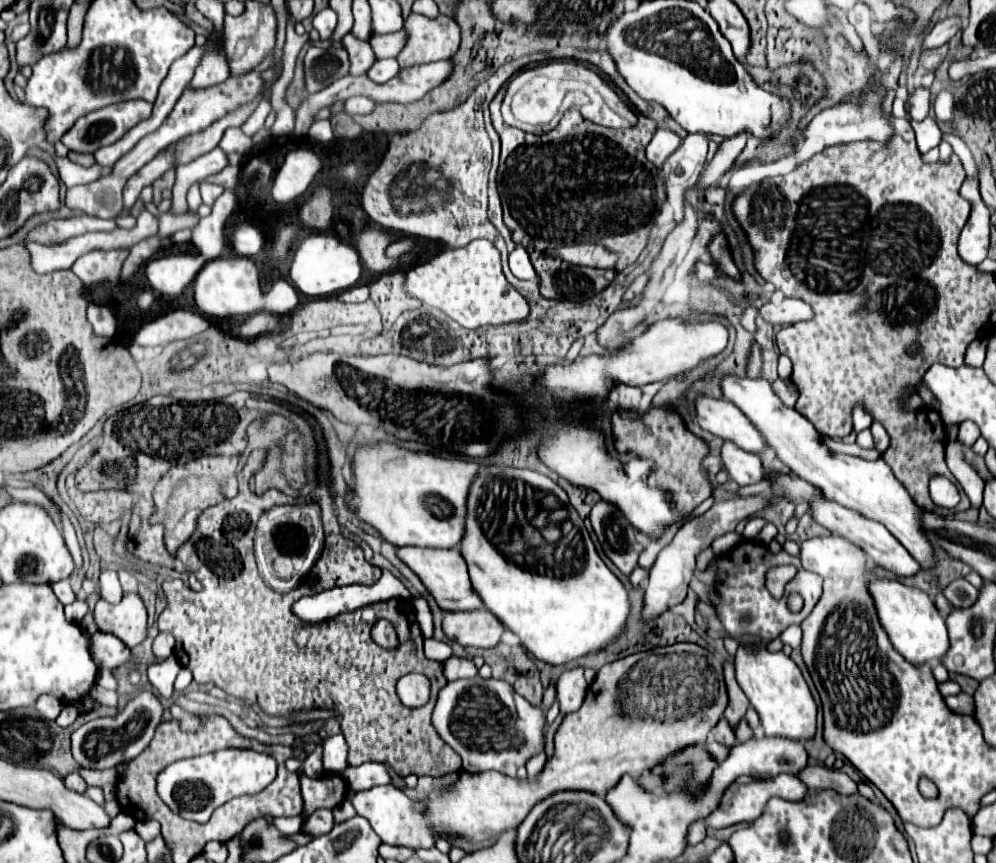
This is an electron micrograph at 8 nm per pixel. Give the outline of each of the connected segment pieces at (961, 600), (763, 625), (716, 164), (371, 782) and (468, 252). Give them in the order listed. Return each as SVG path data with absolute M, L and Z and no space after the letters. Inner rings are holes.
M954 580L944 590L944 596L954 608L970 608L978 600L978 590L970 586L966 580Z
M742 540L736 548L732 548L726 554L716 556L714 560L716 560L716 576L714 576L712 590L708 592L708 598L710 598L712 606L716 608L718 618L722 622L722 626L726 628L728 636L736 638L740 644L750 644L750 650L752 650L752 646L764 648L766 642L778 638L786 630L786 626L800 624L822 596L822 578L814 572L802 570L800 558L790 556L786 550L780 550L778 554L774 554L768 550L768 546L764 546L758 540ZM782 564L796 566L798 574L794 580L790 580L786 584L786 592L784 592L782 600L774 600L766 588L766 572L770 568L782 566ZM792 592L800 594L804 600L804 606L800 612L792 612L788 608L788 596ZM742 616L750 616L752 620L748 624L742 624Z
M740 134L738 138L726 138L726 140L722 142L722 146L718 148L716 156L712 158L710 168L706 170L706 174L700 176L700 184L702 184L702 186L710 186L710 184L714 184L722 174L726 174L726 172L730 170L732 162L736 160L736 156L742 152L744 144L746 144L746 134Z
M362 764L356 768L348 768L342 776L354 790L368 790L392 782L390 772L384 764Z
M474 240L464 248L448 250L430 262L410 269L404 280L404 290L410 298L442 310L448 318L468 330L488 324L524 322L530 314L526 298L504 278L500 252L488 240Z

